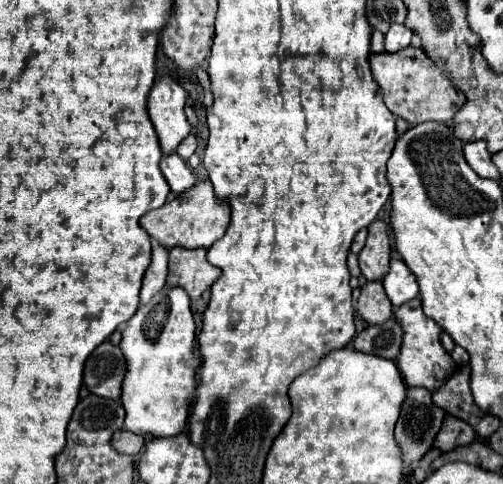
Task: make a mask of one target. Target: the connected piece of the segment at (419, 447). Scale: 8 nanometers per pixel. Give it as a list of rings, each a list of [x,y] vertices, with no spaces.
[[[408,387],[406,399],[396,423],[396,441],[402,449],[404,465],[416,465],[432,447],[436,433],[444,421],[444,411],[432,403],[430,391],[422,387]]]

